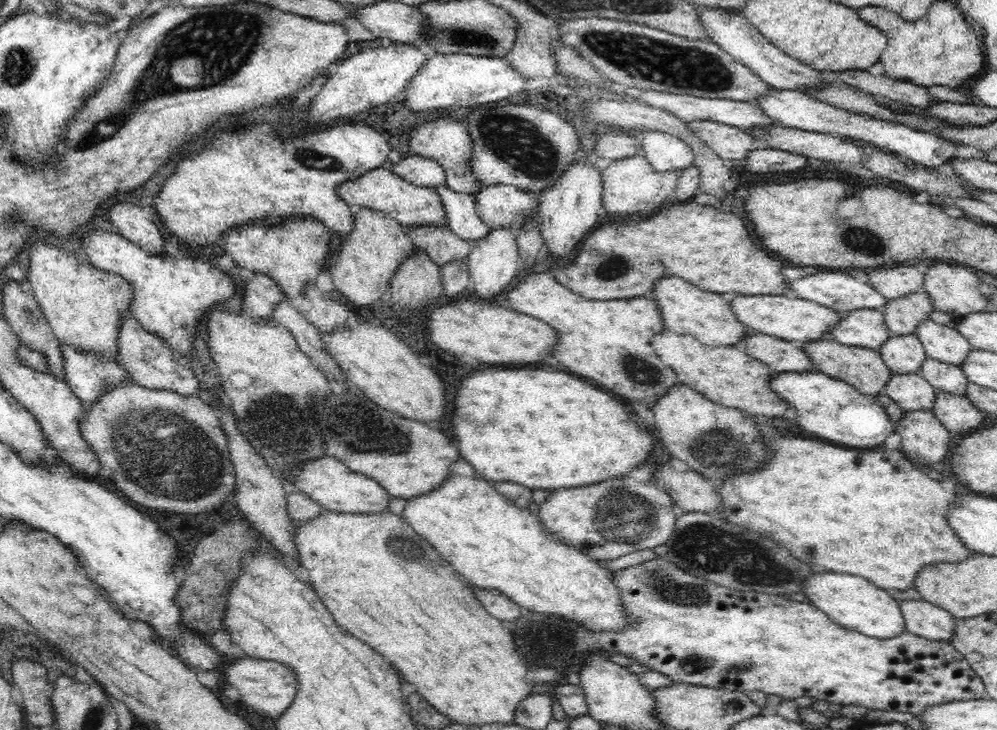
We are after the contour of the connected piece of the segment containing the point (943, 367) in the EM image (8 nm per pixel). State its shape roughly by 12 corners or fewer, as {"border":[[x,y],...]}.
{"border":[[924,359],[918,373],[936,390],[963,395],[970,383],[958,365]]}

